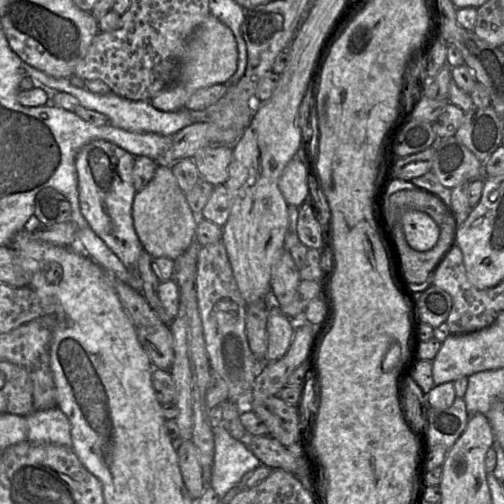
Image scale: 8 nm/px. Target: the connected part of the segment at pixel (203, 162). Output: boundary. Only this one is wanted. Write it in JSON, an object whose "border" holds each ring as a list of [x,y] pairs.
{"border":[[[206,146],[196,152],[193,160],[200,176],[217,186],[228,179],[232,154],[233,146]]]}

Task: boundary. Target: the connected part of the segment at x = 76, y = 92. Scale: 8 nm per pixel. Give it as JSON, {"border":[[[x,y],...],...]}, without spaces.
{"border":[[[50,75],[38,76],[43,81],[45,86],[55,89],[58,92],[66,92],[76,97],[80,102],[80,105],[98,111],[106,115],[110,119],[112,126],[122,128],[128,131],[134,132],[151,132],[164,136],[173,136],[184,127],[191,125],[191,110],[181,109],[172,112],[161,111],[155,108],[148,100],[133,101],[120,97],[113,92],[100,95],[88,91],[85,88],[77,88],[72,83],[69,84],[69,79],[65,80],[52,77]]]}

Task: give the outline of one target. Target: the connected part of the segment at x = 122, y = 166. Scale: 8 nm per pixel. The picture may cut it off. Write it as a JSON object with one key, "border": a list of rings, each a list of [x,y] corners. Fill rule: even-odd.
{"border":[[[92,140],[75,157],[80,209],[92,230],[131,271],[137,273],[137,262],[143,245],[136,233],[132,206],[136,190],[133,184],[135,157],[123,148],[105,140]]]}

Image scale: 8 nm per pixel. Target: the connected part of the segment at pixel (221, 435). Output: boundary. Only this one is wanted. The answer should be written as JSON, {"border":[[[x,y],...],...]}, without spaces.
{"border":[[[221,425],[213,429],[214,460],[209,486],[222,500],[236,487],[242,476],[261,465],[244,444],[233,438]]]}

